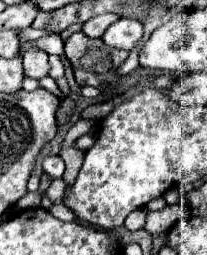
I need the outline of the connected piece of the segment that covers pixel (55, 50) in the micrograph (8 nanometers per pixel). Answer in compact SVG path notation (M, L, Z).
M48 34L48 36L42 36L42 38L34 40L34 42L24 42L20 46L20 54L28 52L30 48L42 48L46 54L62 54L64 52L64 42L56 34Z

